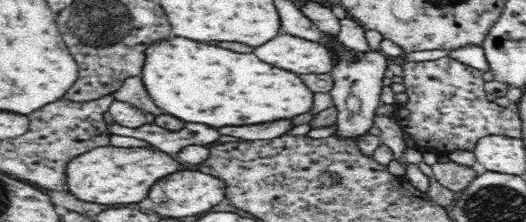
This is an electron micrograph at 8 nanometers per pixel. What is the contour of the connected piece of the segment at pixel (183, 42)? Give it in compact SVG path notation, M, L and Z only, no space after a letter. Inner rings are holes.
M176 36L147 49L141 76L149 96L166 114L210 127L292 119L312 109L315 94L296 73L266 65L252 53L234 53Z

